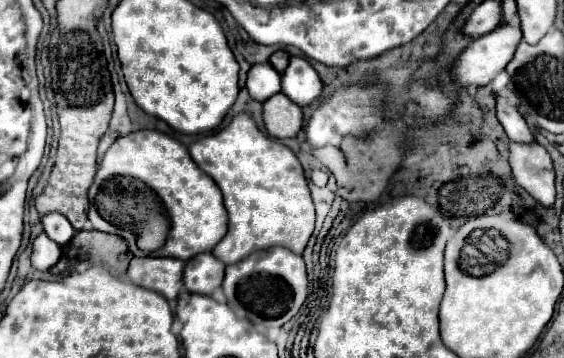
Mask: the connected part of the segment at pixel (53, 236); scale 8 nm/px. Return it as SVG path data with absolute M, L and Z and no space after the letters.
M50 212L42 216L42 226L44 226L44 232L50 236L50 240L54 240L60 246L68 244L70 238L74 236L74 228L68 224L68 218L58 212Z

